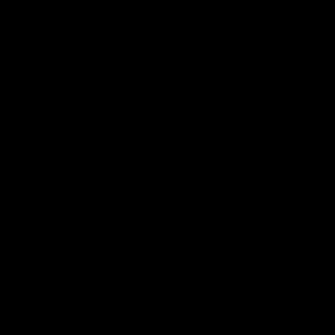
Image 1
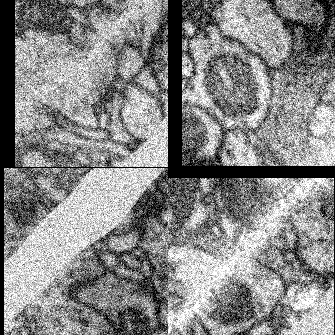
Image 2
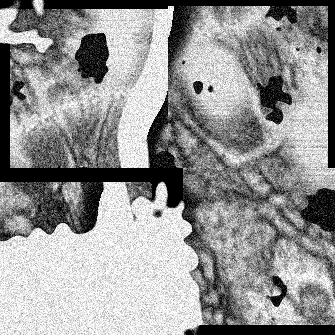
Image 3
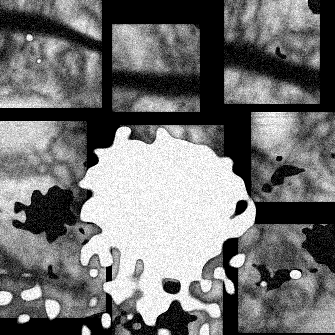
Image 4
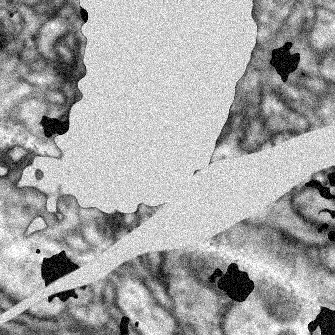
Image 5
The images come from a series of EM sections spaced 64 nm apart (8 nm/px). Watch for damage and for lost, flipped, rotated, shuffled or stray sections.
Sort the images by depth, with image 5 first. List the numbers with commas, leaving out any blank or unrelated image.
5, 4, 2, 3

